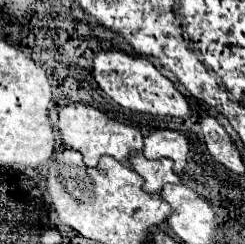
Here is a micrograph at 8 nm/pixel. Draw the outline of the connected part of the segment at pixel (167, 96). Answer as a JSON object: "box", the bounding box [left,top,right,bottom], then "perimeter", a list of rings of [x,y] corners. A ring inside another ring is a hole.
{"box":[92,49,190,117],"perimeter":[[[120,49],[100,51],[92,61],[92,75],[100,89],[116,101],[120,107],[136,113],[152,113],[152,115],[170,115],[170,117],[186,117],[190,115],[190,105],[186,97],[168,81],[148,59],[128,55]]]}

